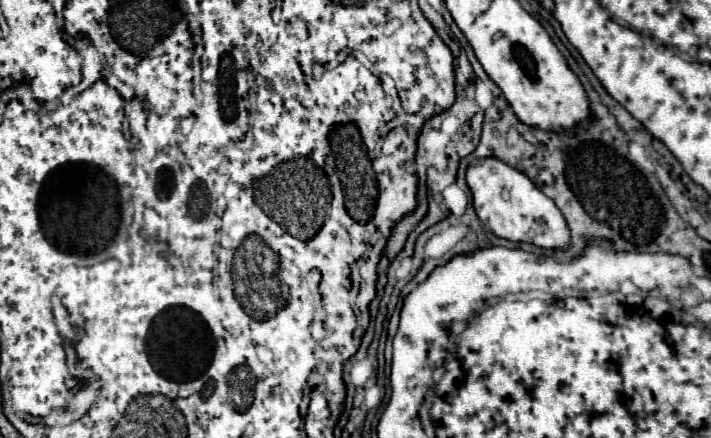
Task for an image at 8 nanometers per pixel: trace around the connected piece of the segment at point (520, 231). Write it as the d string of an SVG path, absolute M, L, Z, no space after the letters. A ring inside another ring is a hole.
M488 157L482 165L470 167L468 185L474 195L474 209L488 231L514 243L532 243L542 249L564 251L570 247L570 227L562 211L518 169L496 157Z

